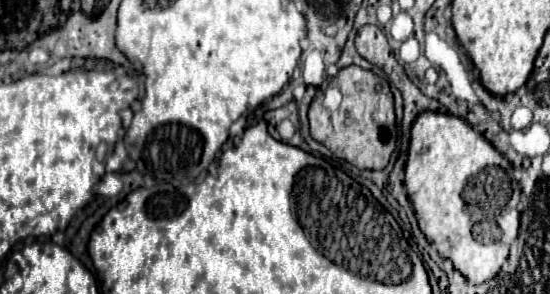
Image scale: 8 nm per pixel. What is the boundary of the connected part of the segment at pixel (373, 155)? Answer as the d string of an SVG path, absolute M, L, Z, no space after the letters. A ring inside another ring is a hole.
M351 64L347 68L341 68L337 76L329 80L329 84L341 90L343 102L335 112L329 112L323 106L325 88L317 88L317 94L309 106L311 138L359 170L383 170L395 150L393 94L387 80L373 74L371 70L363 70Z

